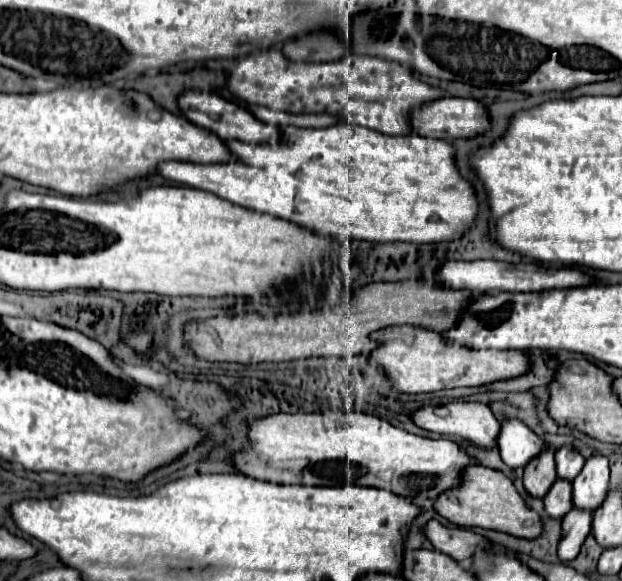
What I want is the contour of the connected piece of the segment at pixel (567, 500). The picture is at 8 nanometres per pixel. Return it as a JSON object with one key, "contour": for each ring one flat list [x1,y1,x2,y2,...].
{"contour":[[556,479,554,487,544,497,544,511,550,519,562,519,562,517,566,517,566,511,570,511,574,507,570,487,572,487,572,483]]}

